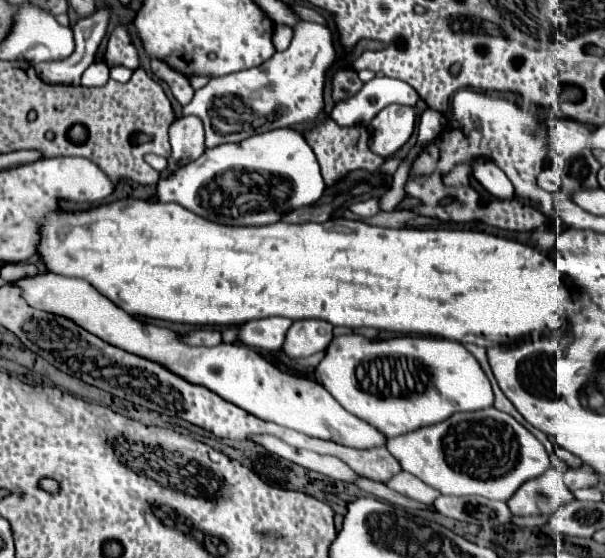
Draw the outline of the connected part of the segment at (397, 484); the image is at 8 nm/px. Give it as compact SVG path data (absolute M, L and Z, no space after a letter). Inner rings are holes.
M399 471L397 475L393 475L393 479L387 481L387 487L421 503L433 503L441 495L437 489L425 485L421 479L417 479L415 475L409 475L407 471Z

